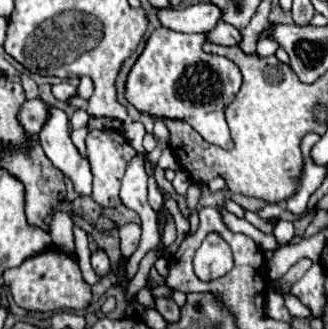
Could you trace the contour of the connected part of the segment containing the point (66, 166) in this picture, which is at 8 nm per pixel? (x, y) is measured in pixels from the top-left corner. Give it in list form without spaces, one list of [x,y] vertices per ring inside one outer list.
[[[49,106],[47,122],[39,132],[39,144],[47,158],[73,180],[75,190],[83,196],[91,196],[91,170],[89,162],[79,156],[77,148],[69,138],[69,118],[65,110]]]

